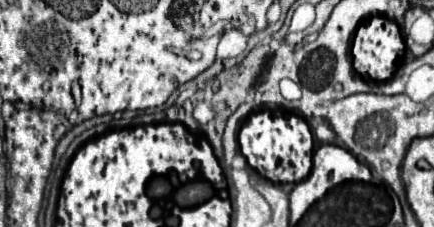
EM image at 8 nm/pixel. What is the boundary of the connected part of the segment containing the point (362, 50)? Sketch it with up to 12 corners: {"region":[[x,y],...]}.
{"region":[[371,17],[353,39],[353,67],[391,79],[405,53],[399,25]]}

